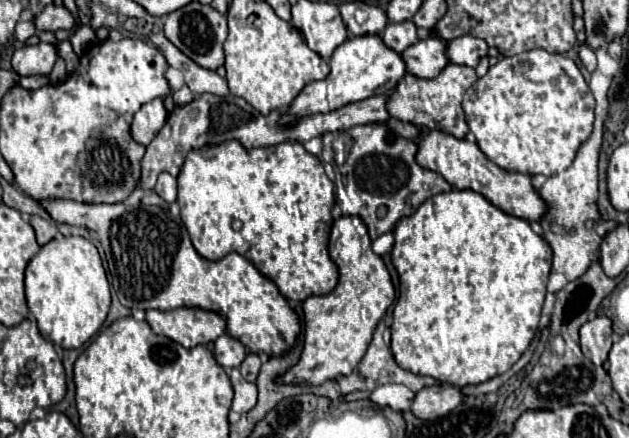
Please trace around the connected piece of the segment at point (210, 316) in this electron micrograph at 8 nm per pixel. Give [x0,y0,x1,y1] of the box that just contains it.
[147,307,225,349]

